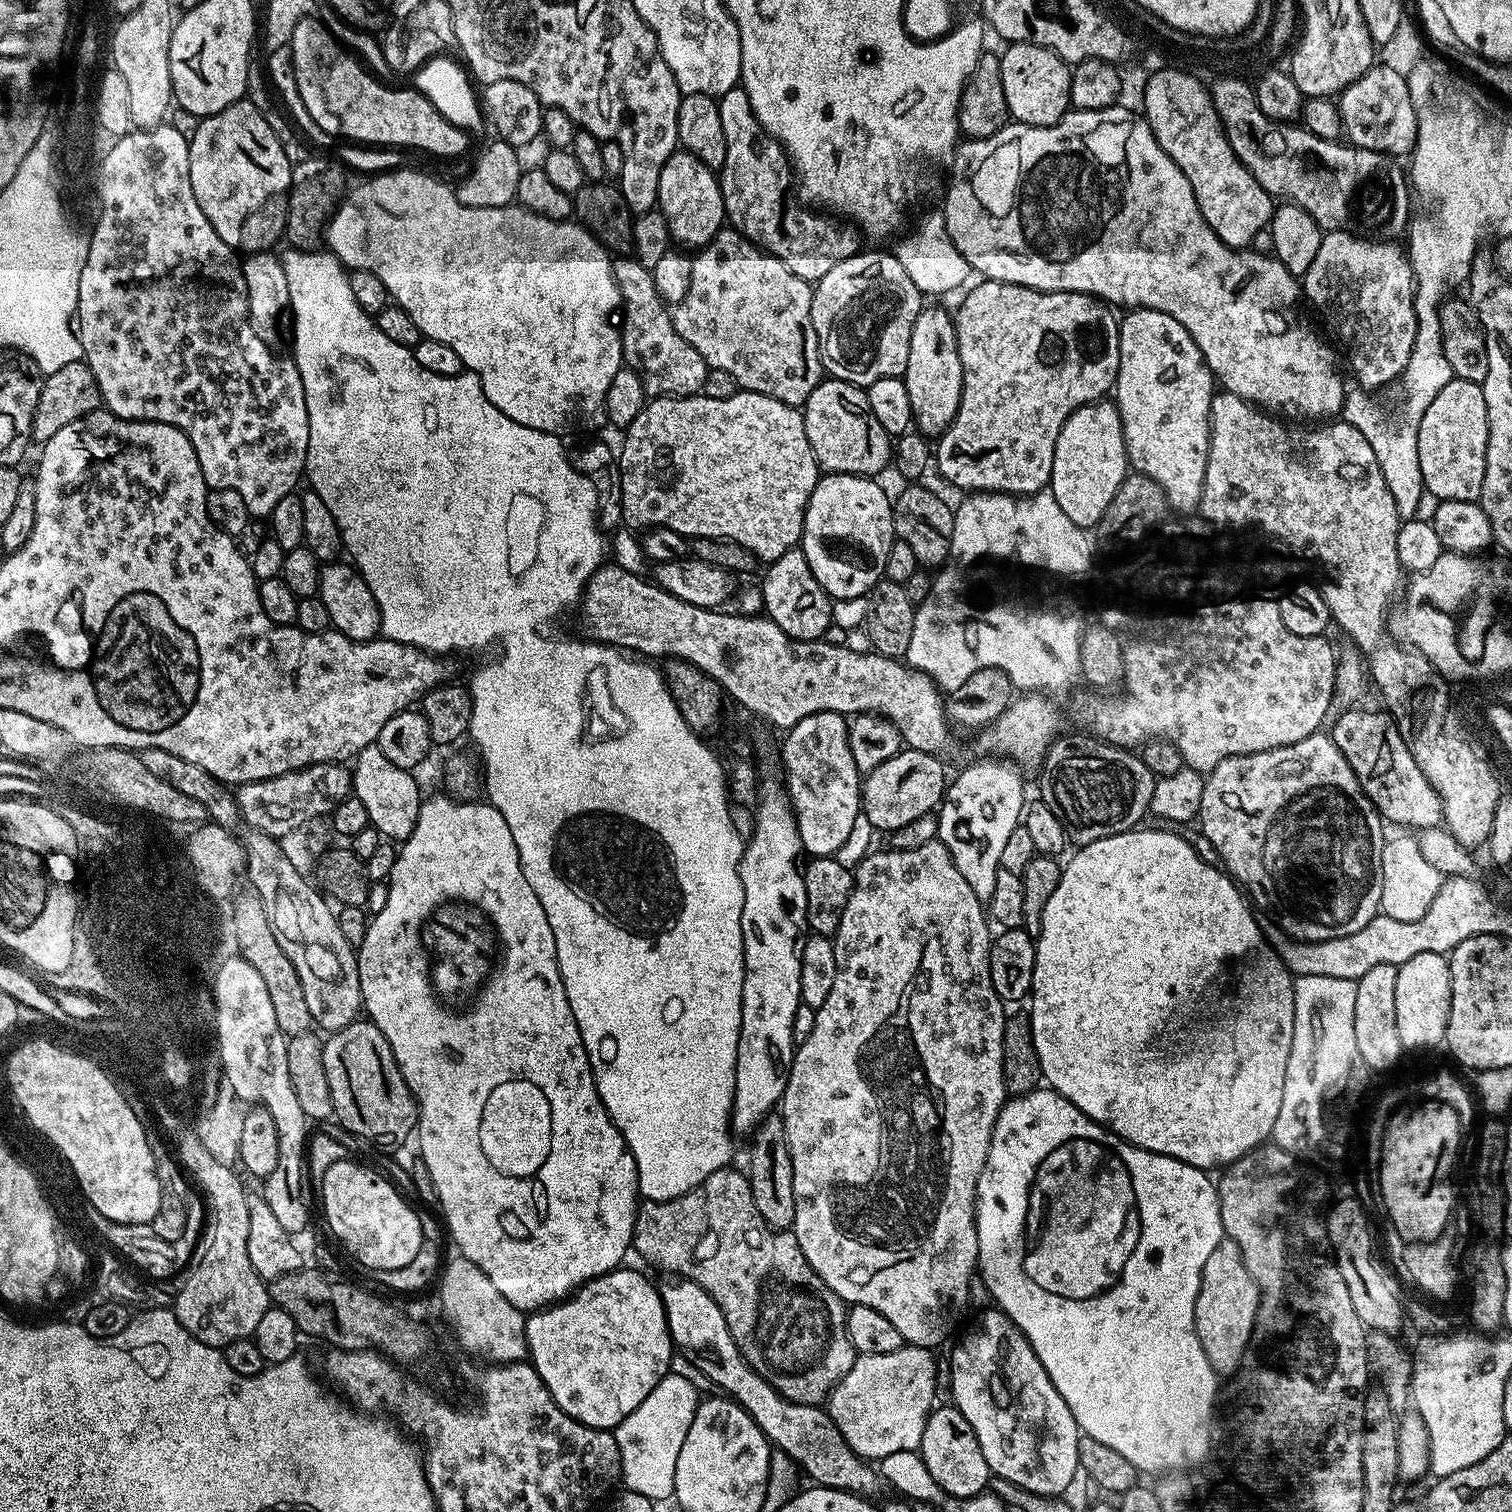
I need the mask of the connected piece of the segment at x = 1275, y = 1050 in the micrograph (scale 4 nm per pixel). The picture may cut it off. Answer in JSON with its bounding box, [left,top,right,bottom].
[1030,831,1296,1169]

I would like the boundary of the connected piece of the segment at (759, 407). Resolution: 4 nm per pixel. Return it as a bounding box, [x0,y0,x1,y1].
[618,390,822,562]

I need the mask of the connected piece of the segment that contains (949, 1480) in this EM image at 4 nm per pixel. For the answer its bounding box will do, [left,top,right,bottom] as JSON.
[918,1408,990,1496]

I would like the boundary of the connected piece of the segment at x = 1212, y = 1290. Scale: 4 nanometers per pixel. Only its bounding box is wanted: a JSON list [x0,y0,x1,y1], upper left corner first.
[1194,1237,1260,1379]

